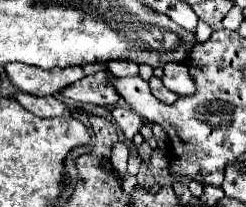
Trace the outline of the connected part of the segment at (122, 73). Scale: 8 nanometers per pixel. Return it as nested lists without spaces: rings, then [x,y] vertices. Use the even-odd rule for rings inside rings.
[[[107,63],[107,69],[117,77],[135,77],[135,75],[139,75],[139,65],[135,65],[135,63]]]

